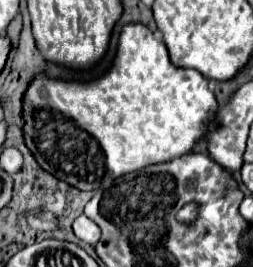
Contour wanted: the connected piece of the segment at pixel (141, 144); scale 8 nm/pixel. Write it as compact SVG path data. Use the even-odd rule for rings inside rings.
M128 24L122 28L118 54L106 76L92 82L54 80L46 76L36 76L32 80L24 96L24 138L46 172L78 190L94 190L104 176L118 178L132 170L142 170L144 166L162 164L192 152L196 142L204 138L208 122L212 122L218 108L208 80L200 72L176 68L168 60L164 42L156 40L144 24Z

